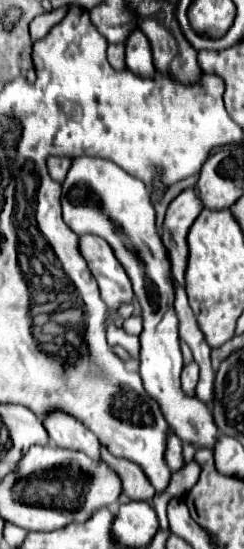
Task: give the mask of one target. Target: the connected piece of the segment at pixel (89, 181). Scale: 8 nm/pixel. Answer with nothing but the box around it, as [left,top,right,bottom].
[63,157,217,449]

